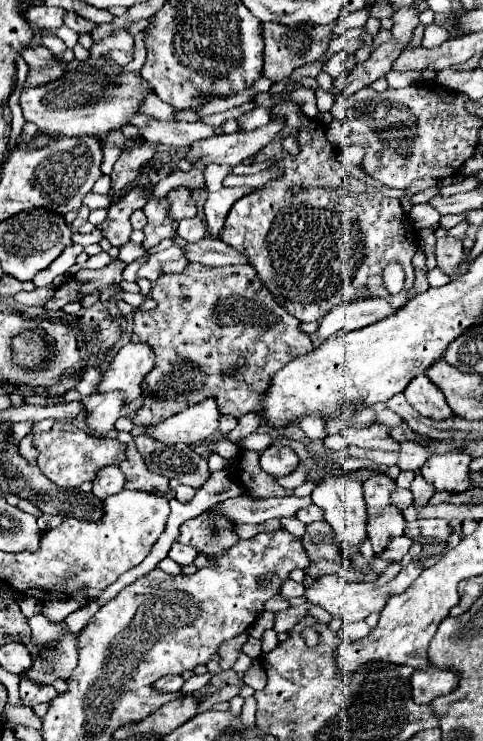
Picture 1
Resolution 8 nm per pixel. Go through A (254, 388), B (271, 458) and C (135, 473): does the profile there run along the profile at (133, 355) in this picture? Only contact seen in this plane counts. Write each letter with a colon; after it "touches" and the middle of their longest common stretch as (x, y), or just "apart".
A: touches (155, 360)
B: apart
C: apart

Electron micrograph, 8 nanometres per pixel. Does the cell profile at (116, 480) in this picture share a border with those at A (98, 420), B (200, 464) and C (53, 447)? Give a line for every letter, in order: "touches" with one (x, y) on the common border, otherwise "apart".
A: apart
B: apart
C: touches (105, 467)

